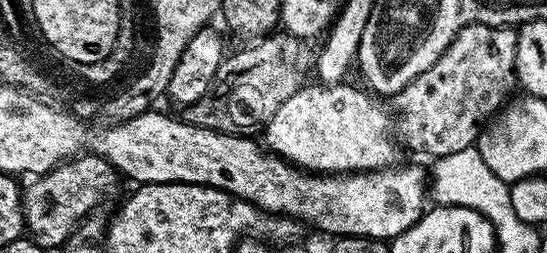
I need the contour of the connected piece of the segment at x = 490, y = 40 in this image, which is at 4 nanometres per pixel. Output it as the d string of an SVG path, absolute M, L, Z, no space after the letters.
M495 24L463 28L430 70L418 74L397 96L391 97L391 107L394 112L396 107L397 112L394 132L399 143L431 158L473 147L480 129L504 107L513 95L512 87L517 87L516 34L515 27Z

